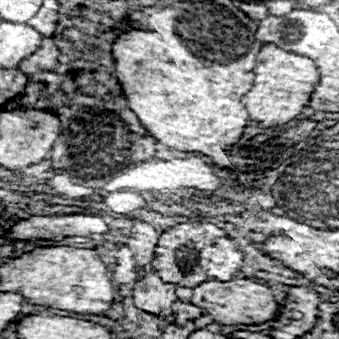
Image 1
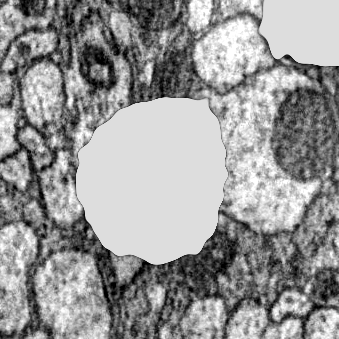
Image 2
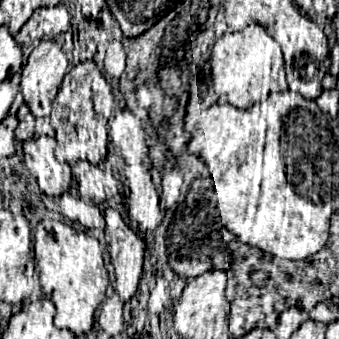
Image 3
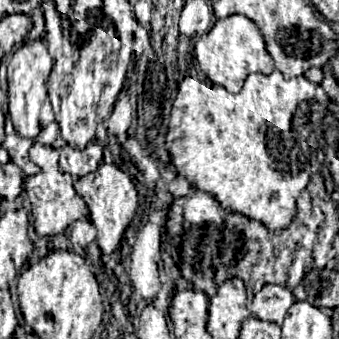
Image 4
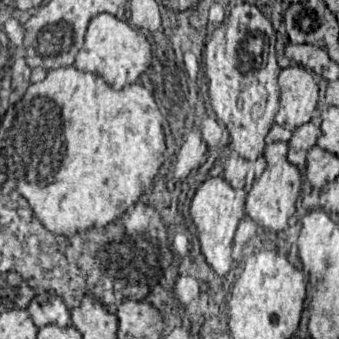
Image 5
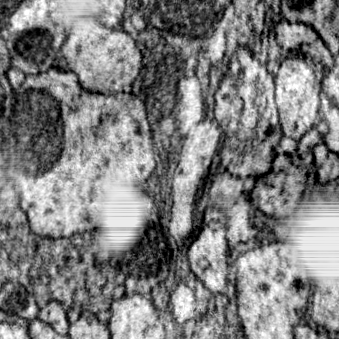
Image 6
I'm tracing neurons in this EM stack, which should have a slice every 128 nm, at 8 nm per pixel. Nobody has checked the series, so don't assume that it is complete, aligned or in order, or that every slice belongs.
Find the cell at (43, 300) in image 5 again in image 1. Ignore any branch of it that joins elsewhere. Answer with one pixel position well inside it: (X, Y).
(47, 55)

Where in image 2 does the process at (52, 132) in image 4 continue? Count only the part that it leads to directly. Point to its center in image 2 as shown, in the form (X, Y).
(59, 141)

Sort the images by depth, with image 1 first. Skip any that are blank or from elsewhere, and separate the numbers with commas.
1, 3, 6, 2, 5, 4

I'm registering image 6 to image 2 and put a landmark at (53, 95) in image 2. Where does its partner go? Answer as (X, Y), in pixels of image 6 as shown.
(287, 96)

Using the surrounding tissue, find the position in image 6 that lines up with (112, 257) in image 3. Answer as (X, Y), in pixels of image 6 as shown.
(227, 266)

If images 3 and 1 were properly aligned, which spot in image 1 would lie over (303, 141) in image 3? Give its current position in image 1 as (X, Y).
(228, 39)

